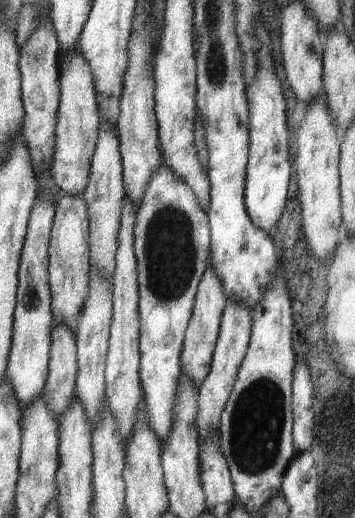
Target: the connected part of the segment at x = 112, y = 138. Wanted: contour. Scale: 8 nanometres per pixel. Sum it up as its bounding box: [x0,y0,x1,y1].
[82,120,127,280]

